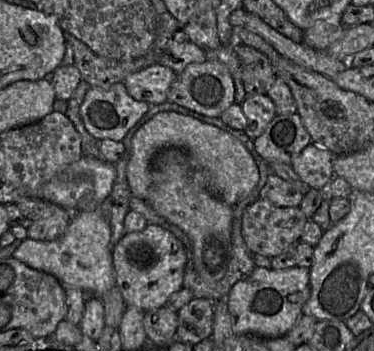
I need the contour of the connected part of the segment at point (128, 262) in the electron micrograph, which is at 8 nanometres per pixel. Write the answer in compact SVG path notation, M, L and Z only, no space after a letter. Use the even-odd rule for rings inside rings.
M149 224L141 231L126 233L113 247L113 268L116 286L127 306L142 311L165 306L169 297L183 288L183 277L188 253L183 243L170 231Z

